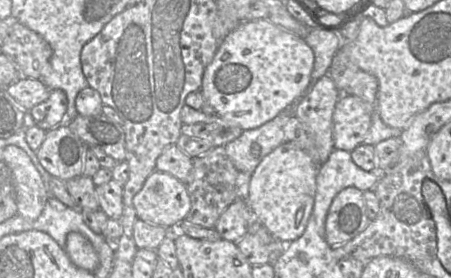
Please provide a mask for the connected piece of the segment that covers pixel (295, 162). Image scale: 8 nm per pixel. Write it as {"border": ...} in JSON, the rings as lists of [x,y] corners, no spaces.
{"border":[[[282,144],[267,154],[252,173],[247,204],[276,240],[289,243],[304,233],[314,206],[318,167],[305,150]]]}

